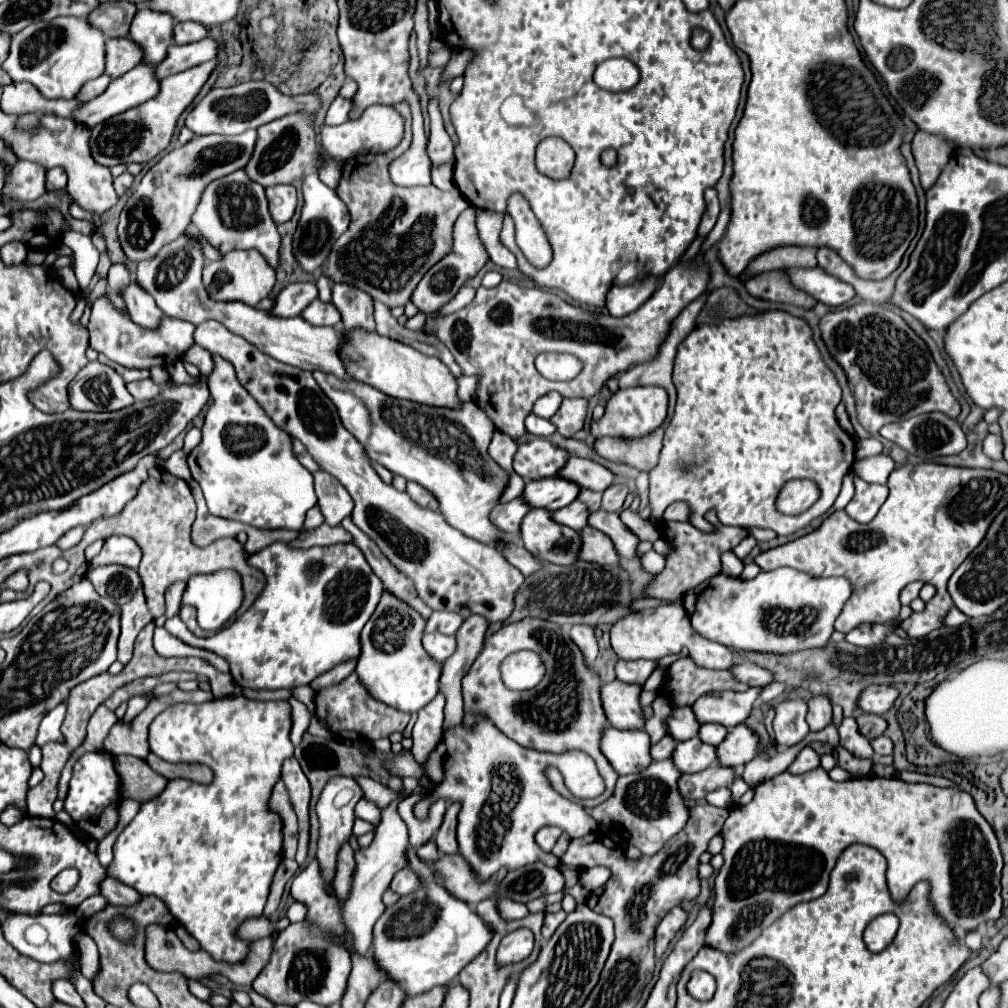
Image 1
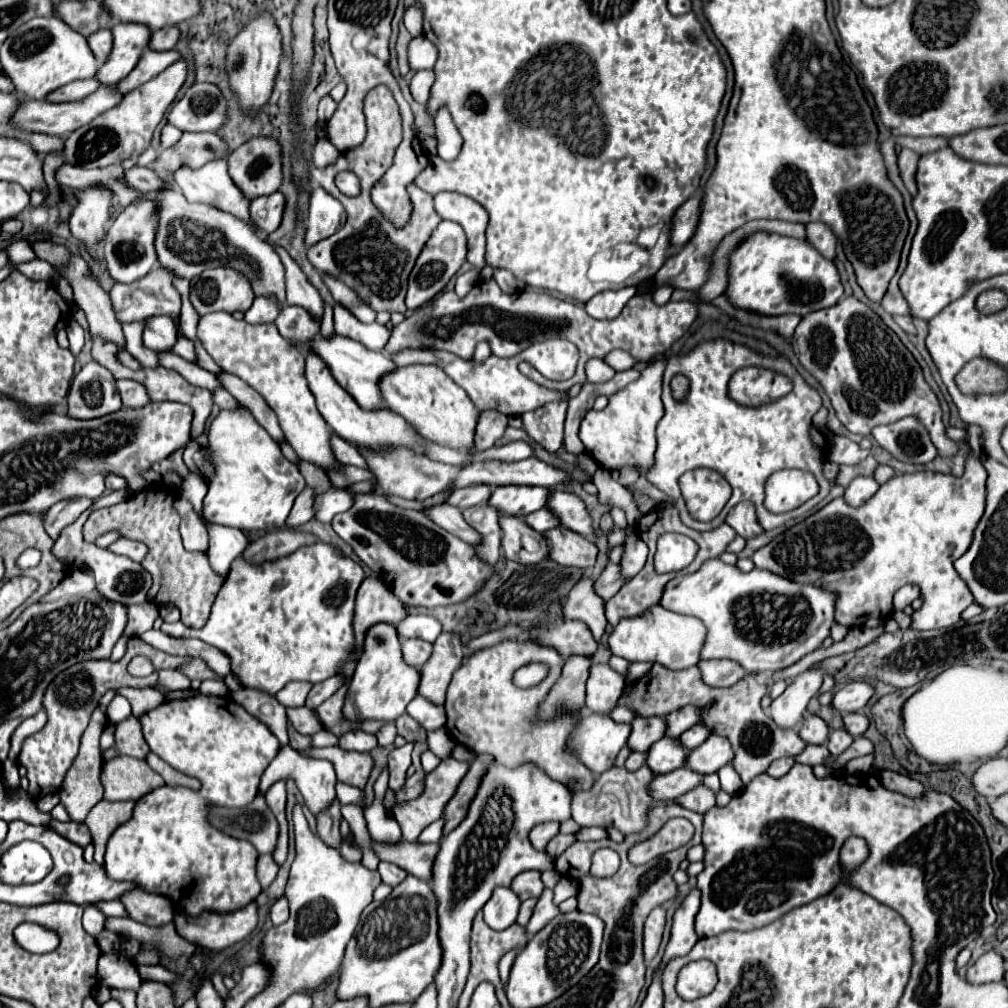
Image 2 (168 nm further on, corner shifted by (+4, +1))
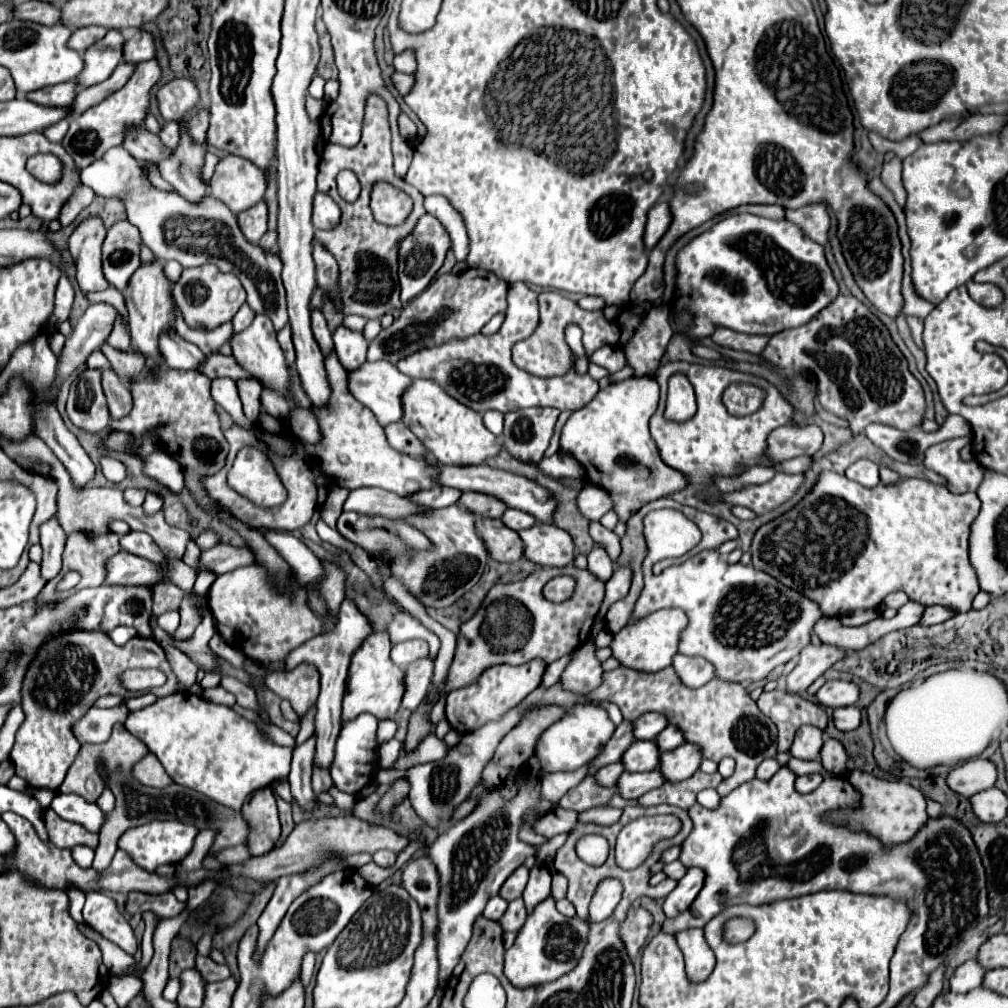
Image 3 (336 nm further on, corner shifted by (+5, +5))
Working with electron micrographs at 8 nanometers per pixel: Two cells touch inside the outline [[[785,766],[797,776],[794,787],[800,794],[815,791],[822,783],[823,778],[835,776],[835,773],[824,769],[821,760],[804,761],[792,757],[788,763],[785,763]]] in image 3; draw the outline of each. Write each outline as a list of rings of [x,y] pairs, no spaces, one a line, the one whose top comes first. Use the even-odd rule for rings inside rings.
[[[795,757],[790,758],[785,766],[790,769],[796,776],[817,774],[822,775],[822,778],[828,778],[830,776],[835,776],[835,773],[829,772],[822,766],[821,760],[815,761],[804,761],[801,759],[796,759]]]
[[[810,774],[797,776],[795,779],[795,790],[800,794],[807,794],[815,791],[816,788],[822,783],[822,775]]]

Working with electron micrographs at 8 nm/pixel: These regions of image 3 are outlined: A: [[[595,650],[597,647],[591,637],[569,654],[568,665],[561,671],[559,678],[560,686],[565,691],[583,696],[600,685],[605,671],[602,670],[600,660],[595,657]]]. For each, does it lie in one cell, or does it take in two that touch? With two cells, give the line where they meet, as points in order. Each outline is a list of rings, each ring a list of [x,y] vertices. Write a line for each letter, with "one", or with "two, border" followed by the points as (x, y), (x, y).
A: one

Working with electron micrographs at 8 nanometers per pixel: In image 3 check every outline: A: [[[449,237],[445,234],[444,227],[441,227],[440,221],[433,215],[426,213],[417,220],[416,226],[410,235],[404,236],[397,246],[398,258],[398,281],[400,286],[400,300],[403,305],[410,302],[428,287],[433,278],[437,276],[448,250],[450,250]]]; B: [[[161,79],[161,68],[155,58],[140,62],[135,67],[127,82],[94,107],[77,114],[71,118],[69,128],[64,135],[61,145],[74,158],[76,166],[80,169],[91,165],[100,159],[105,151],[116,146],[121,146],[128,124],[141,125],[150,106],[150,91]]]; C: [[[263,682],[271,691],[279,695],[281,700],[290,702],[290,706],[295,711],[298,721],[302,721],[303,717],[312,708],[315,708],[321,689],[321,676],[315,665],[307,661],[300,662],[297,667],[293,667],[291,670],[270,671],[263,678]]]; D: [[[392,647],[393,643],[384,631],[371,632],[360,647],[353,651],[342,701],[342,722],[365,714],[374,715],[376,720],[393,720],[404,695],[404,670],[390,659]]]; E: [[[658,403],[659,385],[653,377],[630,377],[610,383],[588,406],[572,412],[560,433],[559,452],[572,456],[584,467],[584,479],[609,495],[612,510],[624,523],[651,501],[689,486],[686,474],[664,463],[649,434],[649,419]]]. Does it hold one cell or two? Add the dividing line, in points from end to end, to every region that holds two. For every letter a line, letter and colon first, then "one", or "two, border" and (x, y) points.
A: one
B: one
C: one
D: one
E: one

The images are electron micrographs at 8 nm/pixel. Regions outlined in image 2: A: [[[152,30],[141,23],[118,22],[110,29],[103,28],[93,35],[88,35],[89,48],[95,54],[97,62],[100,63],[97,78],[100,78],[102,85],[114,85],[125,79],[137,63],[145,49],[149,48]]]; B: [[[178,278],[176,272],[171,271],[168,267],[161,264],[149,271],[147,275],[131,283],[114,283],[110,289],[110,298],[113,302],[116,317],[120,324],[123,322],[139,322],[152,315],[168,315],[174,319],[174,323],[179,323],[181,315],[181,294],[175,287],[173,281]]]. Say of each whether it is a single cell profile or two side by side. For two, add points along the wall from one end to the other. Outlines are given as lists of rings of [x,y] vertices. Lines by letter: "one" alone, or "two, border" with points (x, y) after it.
A: two, border (110, 29), (112, 34), (111, 53), (107, 60), (100, 64)
B: one

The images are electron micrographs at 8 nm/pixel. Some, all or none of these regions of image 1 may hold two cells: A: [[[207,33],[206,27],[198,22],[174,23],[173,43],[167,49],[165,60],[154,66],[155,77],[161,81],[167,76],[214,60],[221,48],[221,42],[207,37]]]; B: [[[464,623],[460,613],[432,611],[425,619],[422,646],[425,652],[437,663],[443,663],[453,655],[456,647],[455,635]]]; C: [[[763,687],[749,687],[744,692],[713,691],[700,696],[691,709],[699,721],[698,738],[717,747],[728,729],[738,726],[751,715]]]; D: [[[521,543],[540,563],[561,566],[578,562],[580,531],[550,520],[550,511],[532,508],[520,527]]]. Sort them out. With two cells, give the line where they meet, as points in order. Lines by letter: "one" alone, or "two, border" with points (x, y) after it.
A: two, border (206, 37), (190, 43), (173, 43)
B: two, border (424, 633), (438, 631), (442, 634), (454, 635)
C: two, border (700, 725), (707, 722), (720, 723), (727, 729)
D: one

